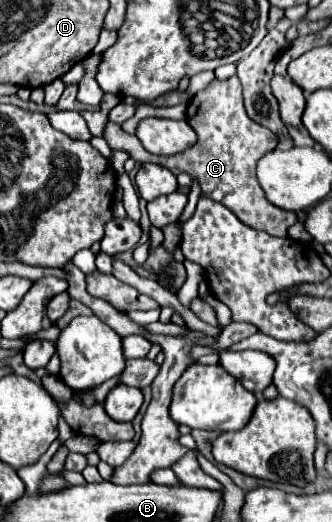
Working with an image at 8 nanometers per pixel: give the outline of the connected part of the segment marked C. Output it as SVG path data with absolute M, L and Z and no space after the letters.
M234 75L226 81L212 81L206 89L198 91L188 101L186 121L196 129L198 141L190 149L170 155L170 157L146 153L138 137L124 133L122 127L114 123L108 123L104 131L104 139L108 141L112 149L128 153L128 157L134 159L136 163L150 161L150 163L158 163L170 169L174 175L188 173L192 179L198 181L202 195L230 207L230 211L248 227L266 231L274 237L286 237L288 227L292 227L298 221L298 215L274 207L264 197L264 191L256 181L256 163L266 151L270 153L278 145L278 137L270 129L254 123L246 115L244 103L242 103L242 85L238 77Z

